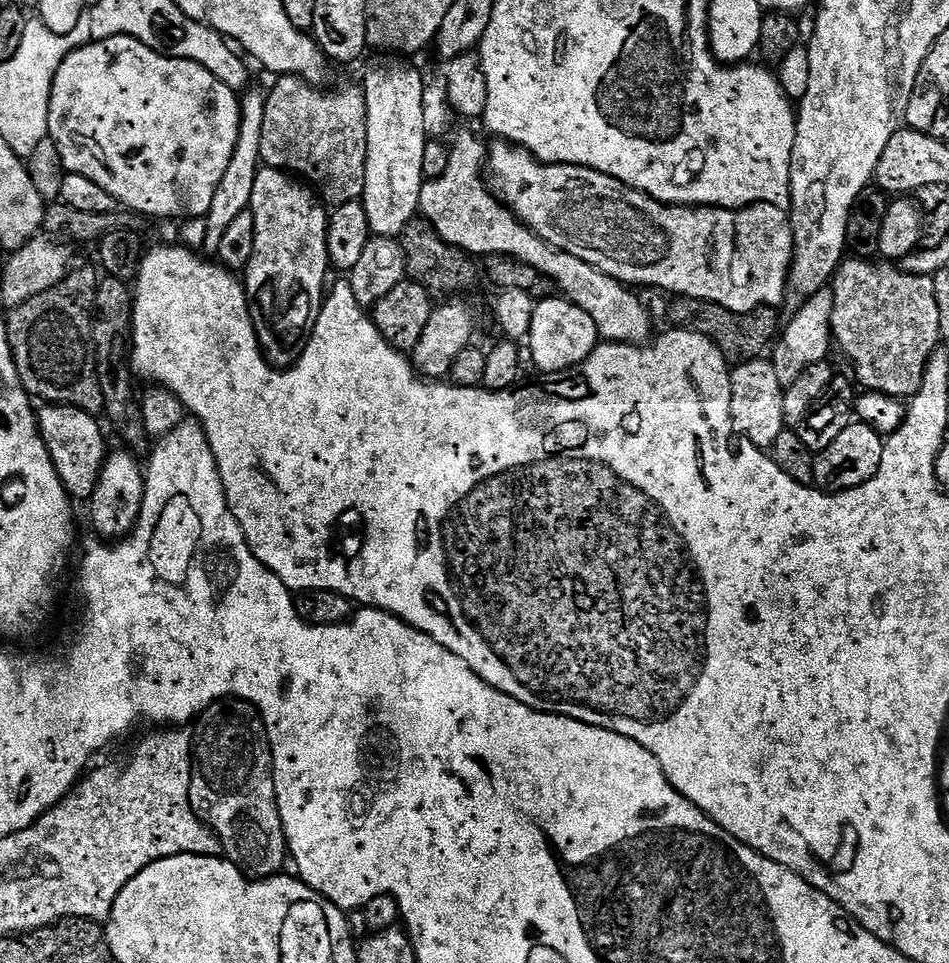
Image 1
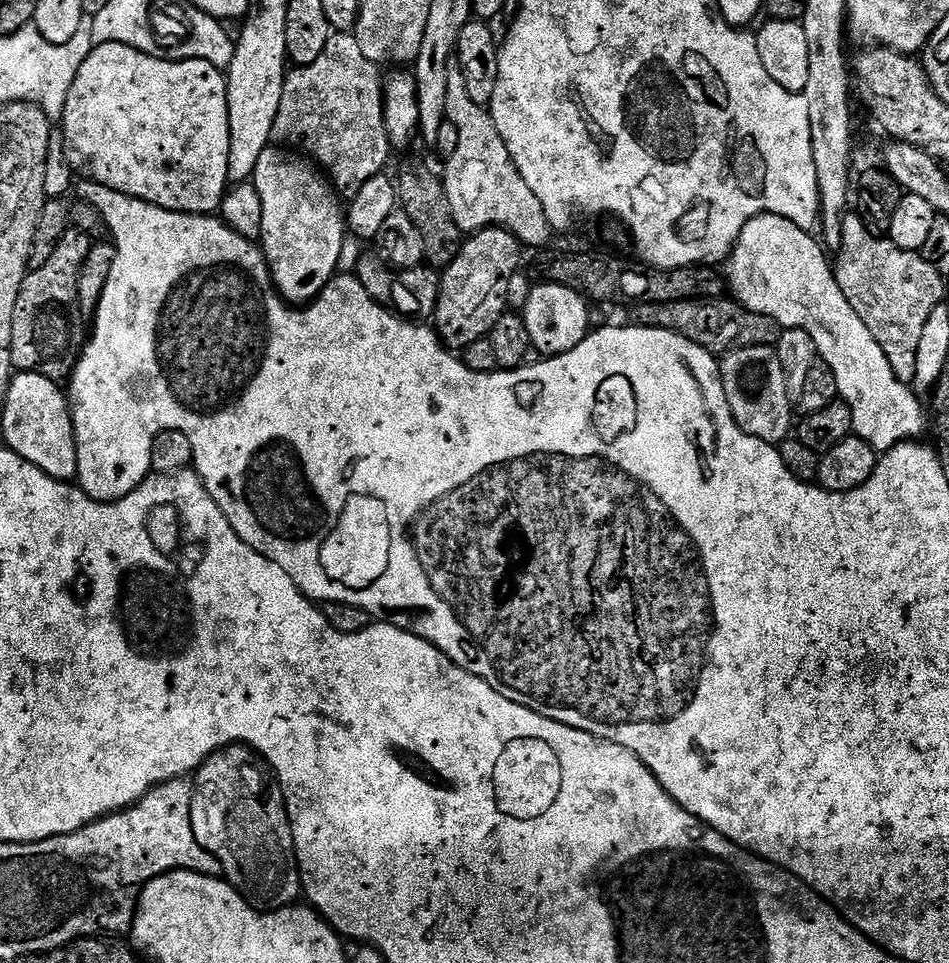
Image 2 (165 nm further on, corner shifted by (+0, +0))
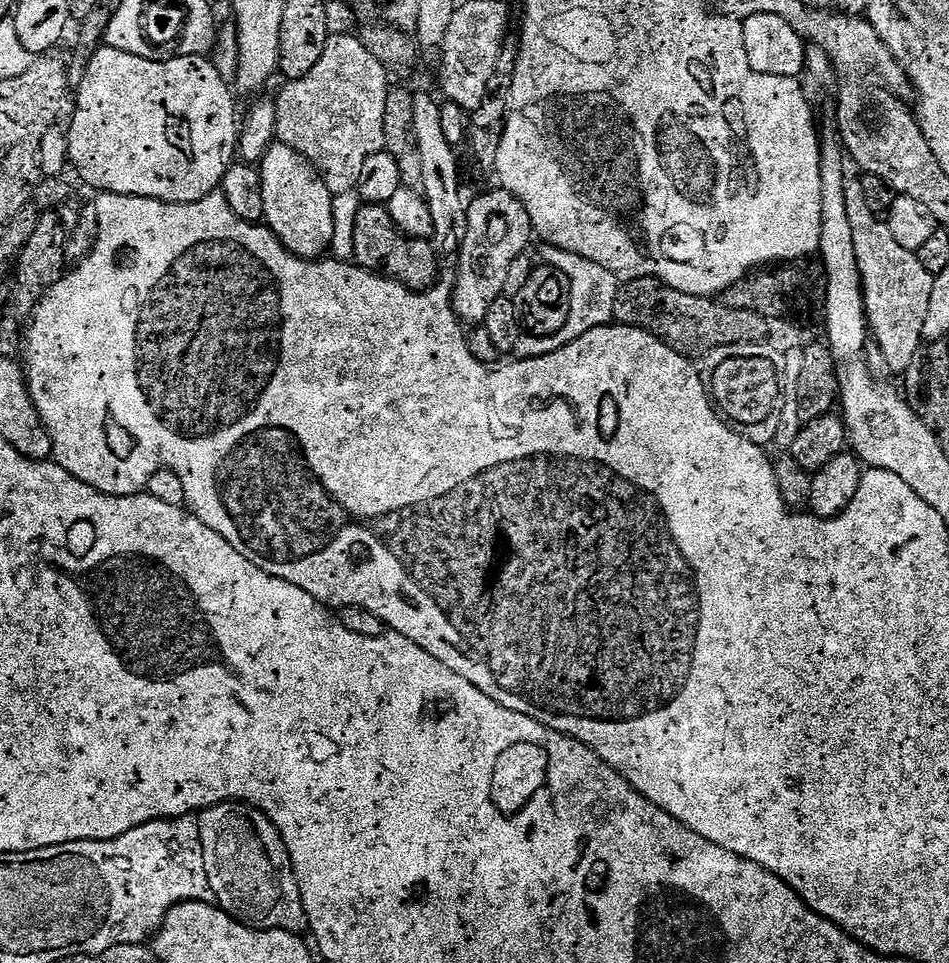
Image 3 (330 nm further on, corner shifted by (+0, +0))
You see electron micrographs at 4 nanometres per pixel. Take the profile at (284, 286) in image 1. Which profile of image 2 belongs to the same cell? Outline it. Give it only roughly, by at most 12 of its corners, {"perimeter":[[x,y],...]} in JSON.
{"perimeter":[[262,150],[258,244],[307,306],[338,272],[346,216],[303,155]]}

